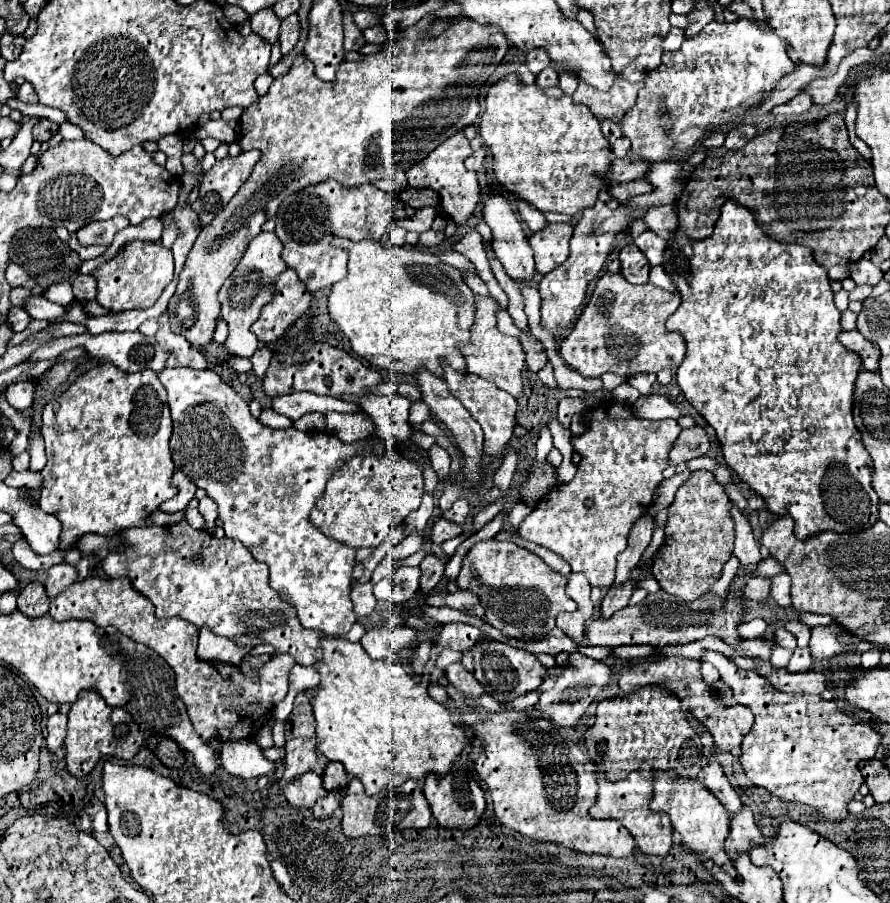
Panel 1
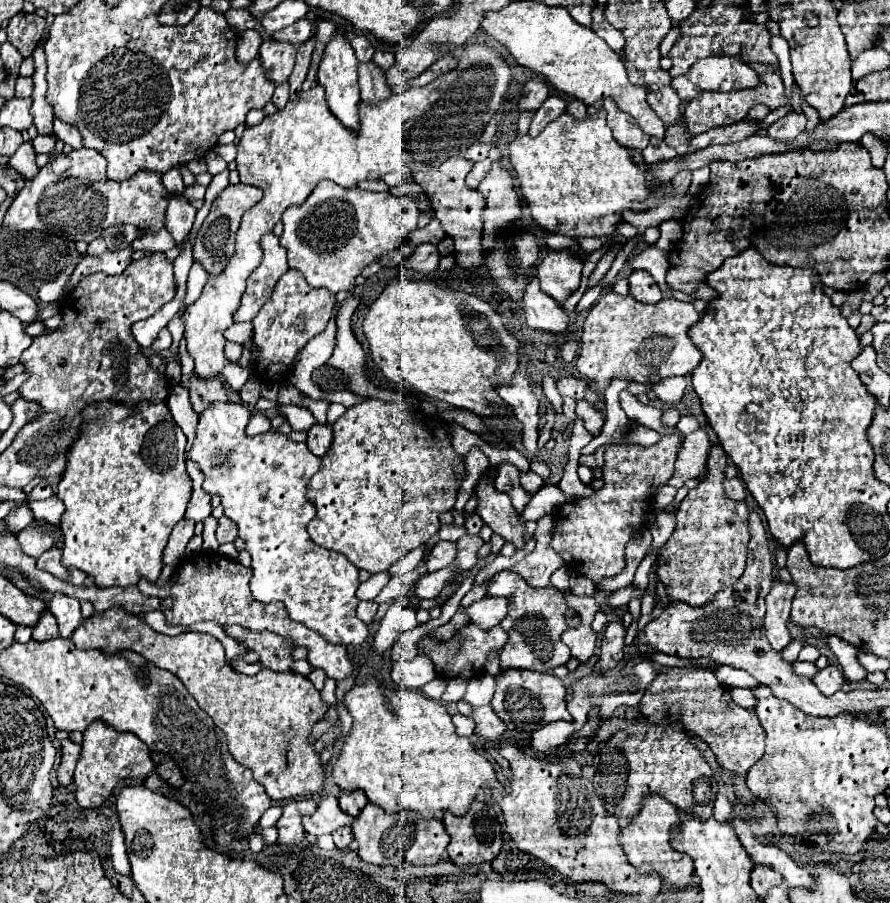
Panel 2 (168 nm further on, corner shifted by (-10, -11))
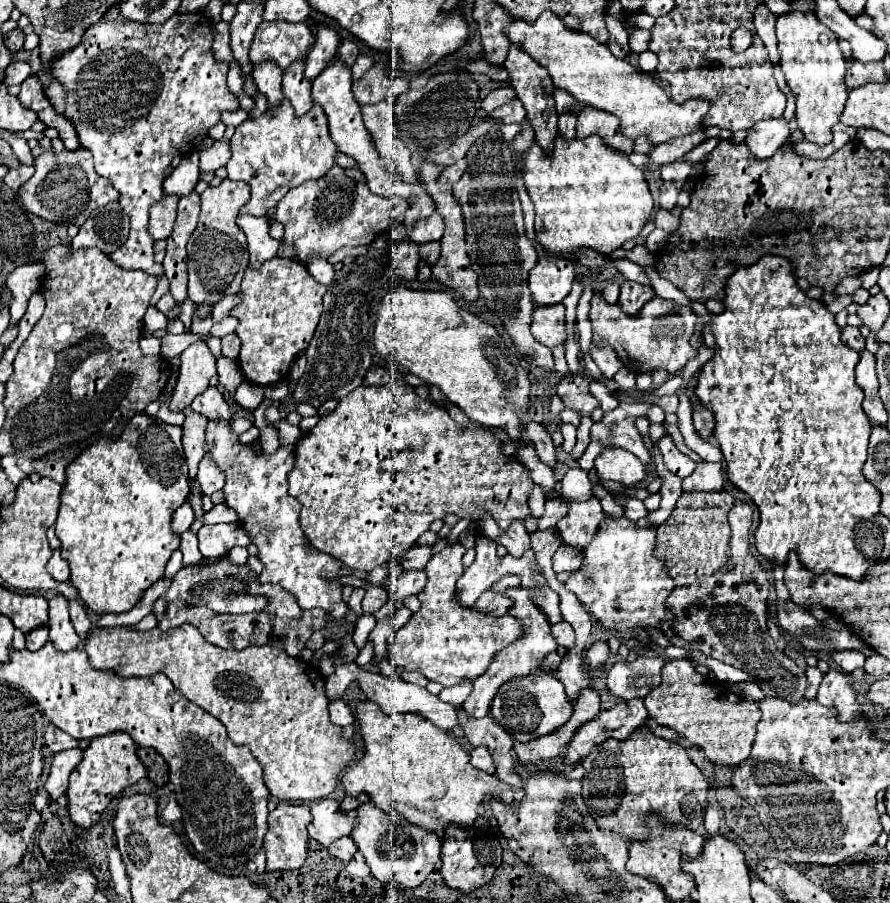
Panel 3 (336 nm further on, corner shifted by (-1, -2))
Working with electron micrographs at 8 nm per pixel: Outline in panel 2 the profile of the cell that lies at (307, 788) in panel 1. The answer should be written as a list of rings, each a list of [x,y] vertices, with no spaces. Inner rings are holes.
[[[322,796],[316,812],[312,816],[306,816],[302,820],[302,826],[308,834],[322,836],[322,834],[332,834],[334,830],[342,826],[350,826],[354,818],[338,806],[338,800],[334,796]]]

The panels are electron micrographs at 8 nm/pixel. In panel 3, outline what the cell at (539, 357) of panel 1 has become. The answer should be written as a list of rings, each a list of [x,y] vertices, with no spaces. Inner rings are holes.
[[[573,373],[561,377],[561,381],[557,383],[557,393],[563,397],[569,409],[585,415],[591,415],[591,411],[599,405],[597,399],[589,393],[589,379]]]

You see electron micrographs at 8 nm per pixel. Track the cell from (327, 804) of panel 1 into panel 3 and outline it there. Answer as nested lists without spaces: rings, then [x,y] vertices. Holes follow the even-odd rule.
[[[339,837],[339,839],[333,841],[327,849],[329,849],[331,855],[335,855],[337,859],[341,859],[345,865],[353,859],[353,853],[357,851],[357,849],[355,849],[355,843],[353,843],[351,837]]]

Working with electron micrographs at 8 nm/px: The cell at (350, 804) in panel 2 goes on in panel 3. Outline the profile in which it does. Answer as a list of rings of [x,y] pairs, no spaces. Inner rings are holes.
[[[361,793],[361,795],[357,795],[357,797],[351,797],[351,795],[347,795],[343,801],[341,801],[341,807],[343,807],[343,811],[351,811],[351,809],[357,809],[361,803],[365,803],[365,801],[369,801],[369,797],[365,795],[365,793]]]

